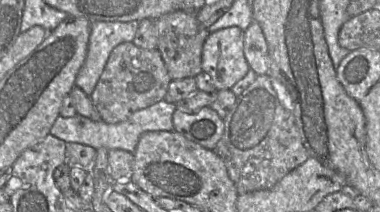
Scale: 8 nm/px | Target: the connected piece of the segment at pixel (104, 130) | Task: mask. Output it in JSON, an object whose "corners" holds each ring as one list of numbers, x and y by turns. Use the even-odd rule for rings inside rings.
{"corners":[[161,100,147,108,134,112,125,121,117,124,108,124,103,120,93,121,79,114,70,118,58,116,49,134,65,141,66,143,80,143,91,146,96,150,99,148,106,148,107,150,122,149,134,153,143,133,149,131,174,130,173,114,175,110,175,103]]}

